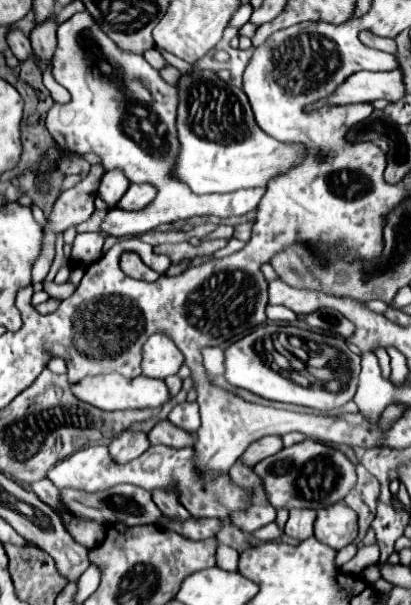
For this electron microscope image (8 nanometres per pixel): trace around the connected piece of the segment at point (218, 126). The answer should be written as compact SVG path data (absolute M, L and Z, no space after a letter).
M194 67L190 73L180 75L176 89L178 89L176 129L178 129L180 151L176 155L172 177L186 183L192 189L192 193L198 193L198 195L228 193L228 191L248 189L248 187L266 187L266 181L276 177L276 173L282 173L284 169L288 169L288 165L294 165L304 155L300 147L288 147L268 137L256 125L244 91L242 89L238 91L234 85L224 83L214 71Z

